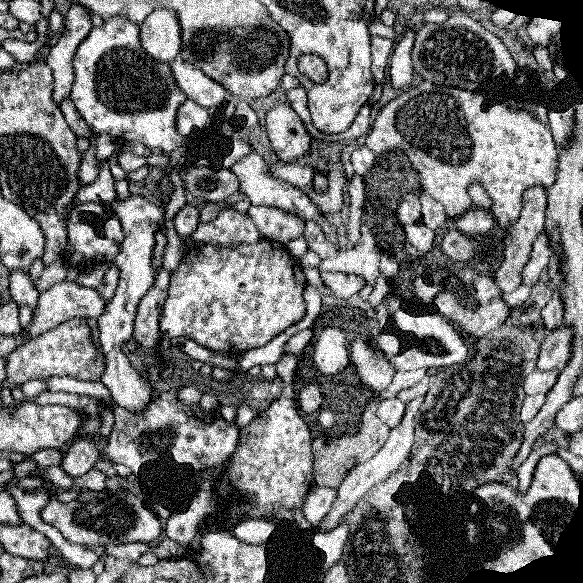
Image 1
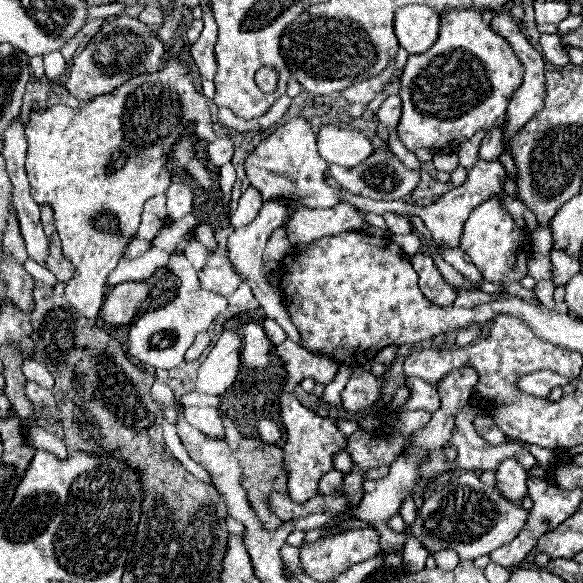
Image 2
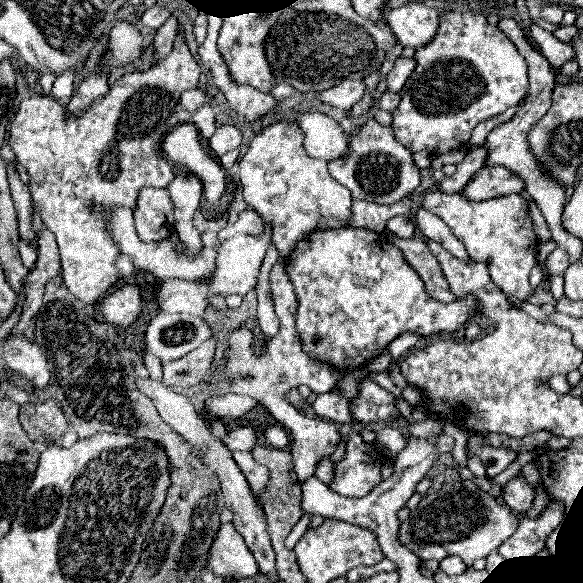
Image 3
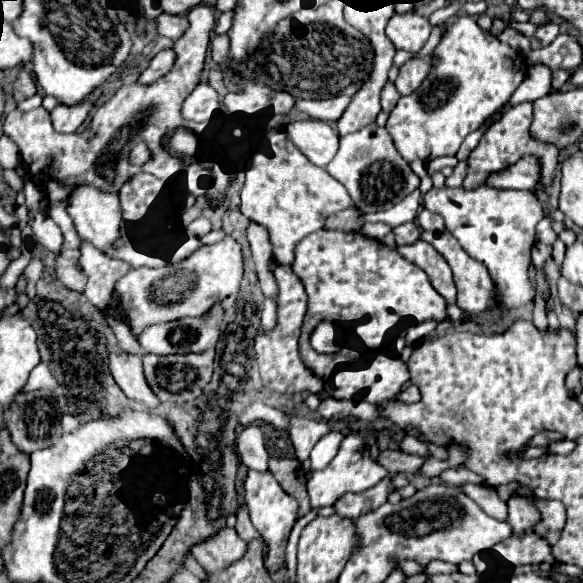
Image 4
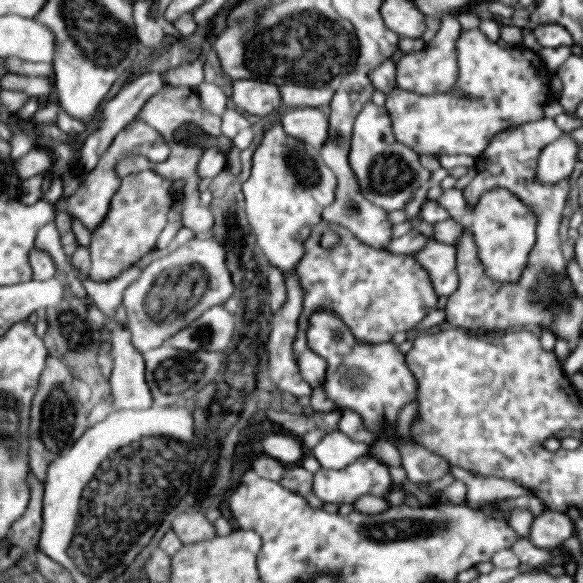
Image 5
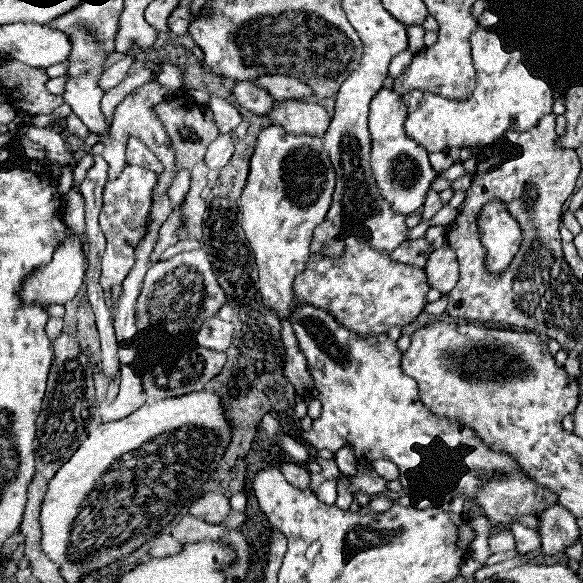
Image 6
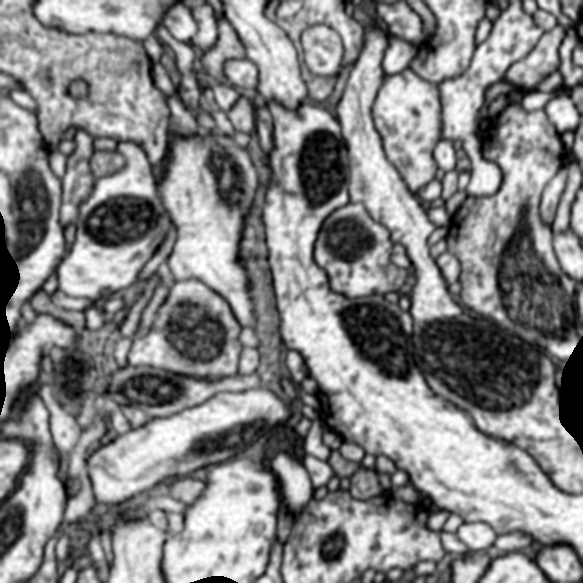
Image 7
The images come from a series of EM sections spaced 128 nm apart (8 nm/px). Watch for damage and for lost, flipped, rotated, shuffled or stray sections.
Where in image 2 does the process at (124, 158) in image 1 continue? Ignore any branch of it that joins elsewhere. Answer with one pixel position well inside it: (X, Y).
(444, 161)

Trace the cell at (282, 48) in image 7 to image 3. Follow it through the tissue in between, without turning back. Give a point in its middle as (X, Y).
(325, 140)

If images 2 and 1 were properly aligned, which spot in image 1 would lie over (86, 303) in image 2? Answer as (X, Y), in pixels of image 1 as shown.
(496, 303)

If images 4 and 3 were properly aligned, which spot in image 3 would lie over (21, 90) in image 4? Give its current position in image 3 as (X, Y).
(22, 88)

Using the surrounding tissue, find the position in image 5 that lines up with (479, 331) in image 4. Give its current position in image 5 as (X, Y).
(475, 332)

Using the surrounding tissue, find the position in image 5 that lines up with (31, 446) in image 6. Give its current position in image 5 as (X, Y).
(34, 439)

